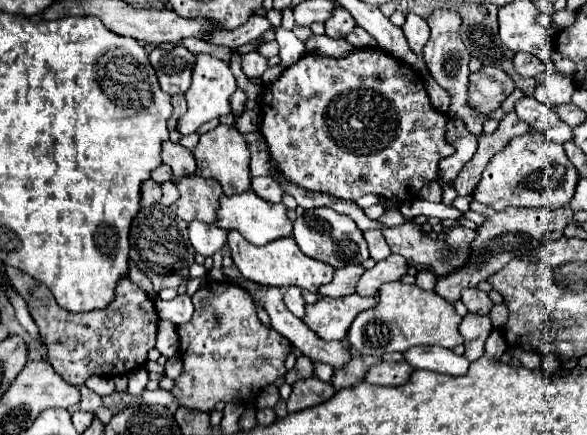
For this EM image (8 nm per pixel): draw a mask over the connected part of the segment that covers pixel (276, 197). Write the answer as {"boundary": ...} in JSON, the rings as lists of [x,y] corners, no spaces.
{"boundary":[[[266,176],[266,178],[252,178],[252,190],[260,198],[264,198],[268,202],[282,202],[282,194],[284,194],[282,186],[270,176]]]}

